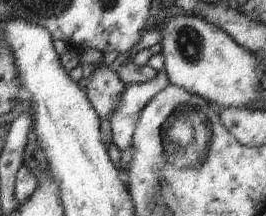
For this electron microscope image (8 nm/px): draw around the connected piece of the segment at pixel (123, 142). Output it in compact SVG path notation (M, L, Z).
M161 70L152 81L126 86L122 99L118 101L114 113L110 115L110 125L113 133L112 142L118 146L120 152L132 146L136 121L138 121L138 115L140 115L144 105L169 84L170 79Z

